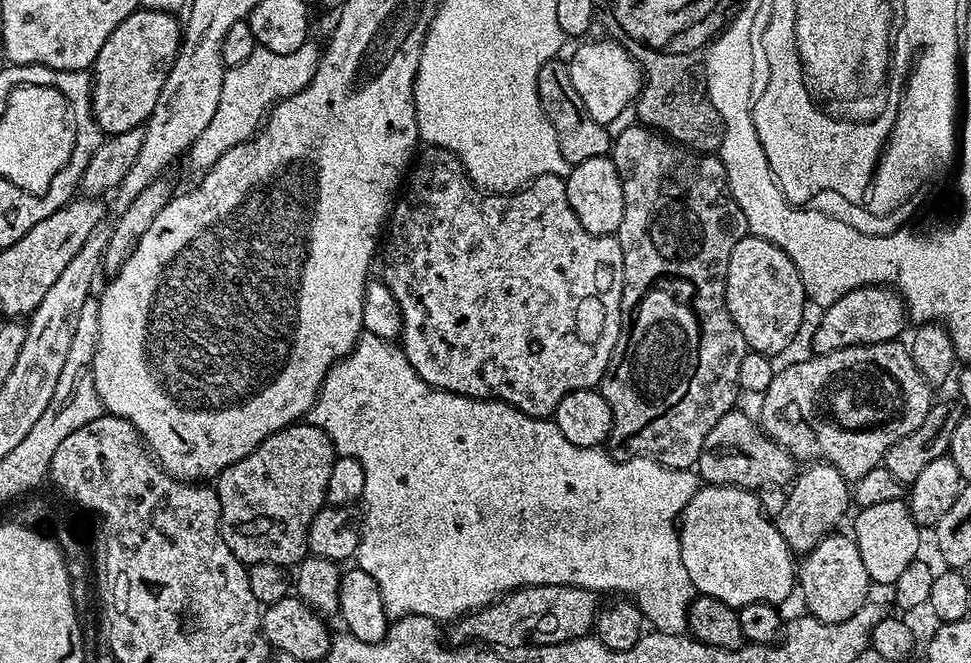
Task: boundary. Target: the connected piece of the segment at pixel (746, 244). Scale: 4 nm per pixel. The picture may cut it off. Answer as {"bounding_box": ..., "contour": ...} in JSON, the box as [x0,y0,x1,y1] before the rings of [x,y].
{"bounding_box":[726,234,804,358],"contour":[[[749,234],[730,250],[726,306],[730,318],[734,318],[734,326],[742,330],[742,338],[746,338],[751,351],[773,358],[786,351],[804,324],[804,304],[802,278],[792,259],[781,248]]]}

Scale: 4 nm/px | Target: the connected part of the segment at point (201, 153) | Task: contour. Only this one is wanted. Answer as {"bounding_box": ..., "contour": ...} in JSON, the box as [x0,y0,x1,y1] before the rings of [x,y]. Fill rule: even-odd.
{"bounding_box":[186,42,322,170],"contour":[[[309,42],[302,45],[294,54],[274,54],[270,50],[257,47],[246,62],[238,62],[238,66],[228,68],[222,82],[222,98],[218,98],[218,110],[214,110],[214,118],[210,118],[210,126],[198,134],[186,153],[189,160],[199,170],[207,170],[234,146],[251,140],[260,131],[267,115],[280,101],[298,94],[314,78],[322,55],[319,47]]]}

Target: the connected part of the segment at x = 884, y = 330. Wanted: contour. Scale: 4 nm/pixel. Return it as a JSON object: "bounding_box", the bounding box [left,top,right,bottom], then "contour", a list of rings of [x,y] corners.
{"bounding_box":[811,286,906,356],"contour":[[[888,286],[850,290],[850,294],[842,294],[842,298],[838,298],[838,302],[834,302],[821,316],[824,317],[817,322],[812,332],[811,351],[817,356],[859,344],[877,344],[897,339],[906,325],[904,300],[899,292]]]}

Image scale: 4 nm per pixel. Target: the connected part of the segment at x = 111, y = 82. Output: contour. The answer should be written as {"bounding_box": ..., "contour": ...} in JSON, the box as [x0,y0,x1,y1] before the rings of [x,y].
{"bounding_box":[90,6,182,136],"contour":[[[141,6],[137,8],[135,12],[131,12],[122,22],[118,22],[114,34],[110,34],[110,38],[106,38],[105,44],[102,45],[102,50],[98,50],[98,58],[92,63],[90,75],[92,77],[92,113],[94,114],[96,124],[100,128],[101,133],[107,134],[108,136],[117,136],[126,130],[134,130],[148,123],[150,114],[154,110],[154,102],[158,102],[158,94],[162,94],[162,86],[174,66],[176,55],[180,52],[182,24],[181,21],[178,22],[175,19],[177,19],[177,17],[173,15],[173,13]]]}

